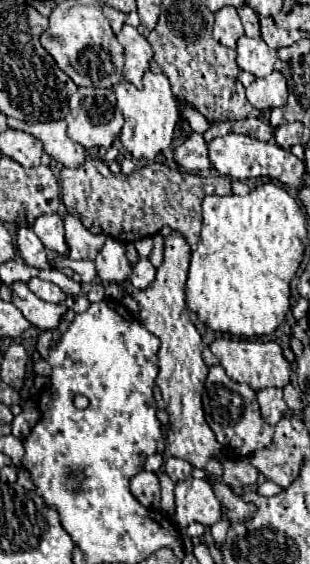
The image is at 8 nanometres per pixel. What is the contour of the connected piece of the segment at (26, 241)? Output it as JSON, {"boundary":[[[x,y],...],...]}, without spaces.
{"boundary":[[[17,223],[17,249],[21,259],[35,269],[49,269],[49,261],[45,255],[45,247],[39,241],[39,237],[33,233],[31,227]]]}

